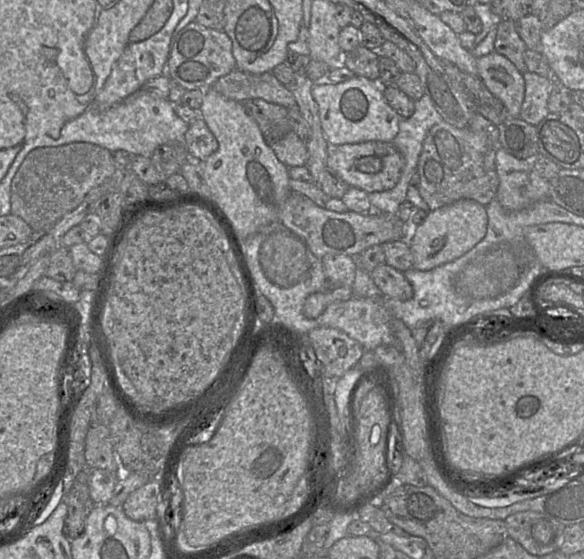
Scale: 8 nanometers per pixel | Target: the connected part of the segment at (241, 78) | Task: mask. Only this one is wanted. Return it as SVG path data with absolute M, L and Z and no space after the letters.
M235 68L217 79L212 88L224 97L238 102L260 98L287 109L297 106L290 88L281 84L271 72L252 74Z

